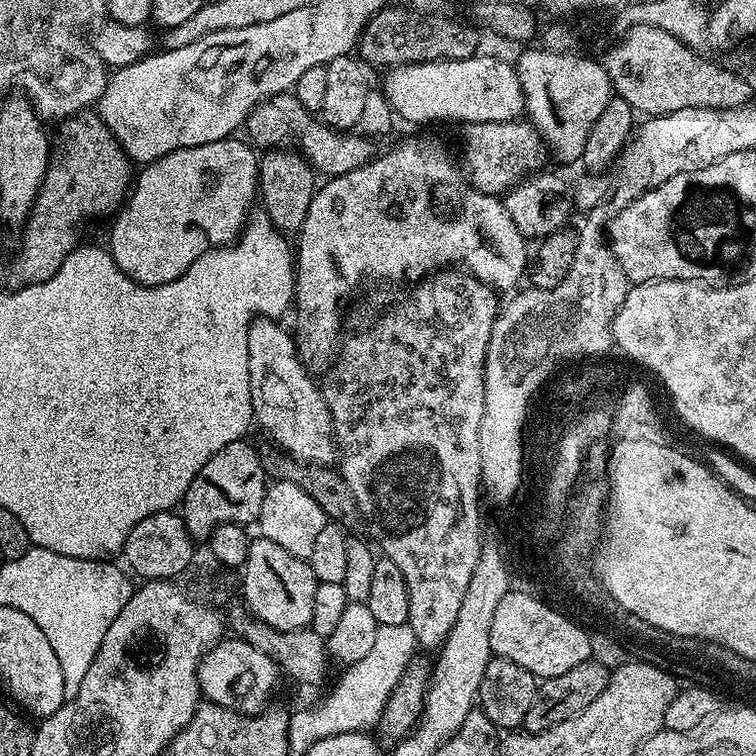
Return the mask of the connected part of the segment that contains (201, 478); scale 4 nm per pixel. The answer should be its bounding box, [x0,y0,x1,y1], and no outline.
[182,439,266,538]

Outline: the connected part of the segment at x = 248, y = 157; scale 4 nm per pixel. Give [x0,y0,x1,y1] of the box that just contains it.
[110,138,258,286]

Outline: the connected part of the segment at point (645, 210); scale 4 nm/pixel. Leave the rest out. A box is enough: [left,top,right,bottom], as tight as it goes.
[606,181,746,284]

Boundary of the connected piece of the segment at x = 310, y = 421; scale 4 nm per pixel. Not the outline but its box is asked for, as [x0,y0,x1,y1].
[248,318,338,466]

